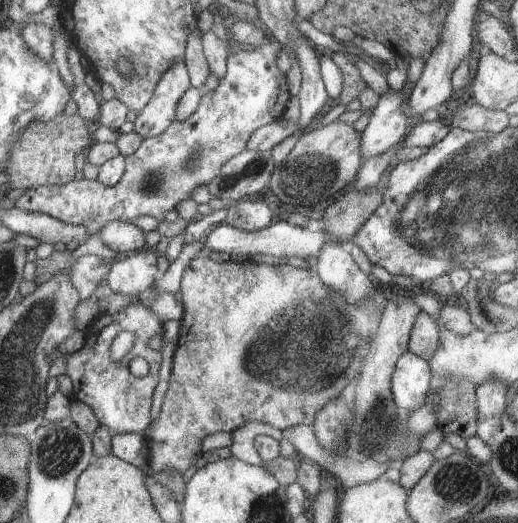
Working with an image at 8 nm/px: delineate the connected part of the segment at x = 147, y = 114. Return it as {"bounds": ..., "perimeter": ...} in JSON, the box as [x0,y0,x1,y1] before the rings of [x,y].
{"bounds":[134,62,192,140],"perimeter":[[[186,62],[172,66],[168,74],[162,76],[162,82],[158,84],[158,92],[150,100],[150,106],[138,112],[138,118],[134,122],[136,134],[140,134],[142,140],[166,134],[166,130],[170,130],[170,126],[178,122],[178,106],[182,98],[186,98],[186,92],[190,88],[192,88],[192,80]]]}

